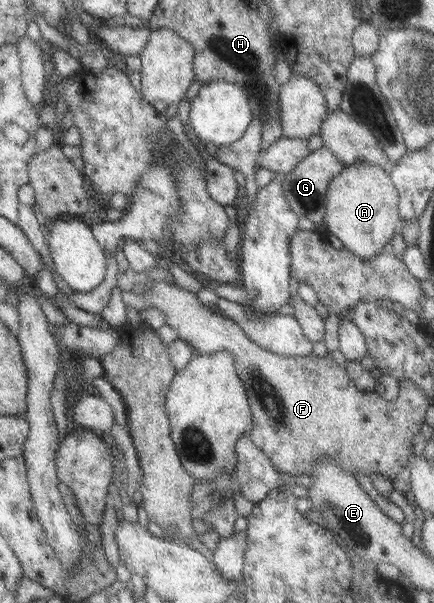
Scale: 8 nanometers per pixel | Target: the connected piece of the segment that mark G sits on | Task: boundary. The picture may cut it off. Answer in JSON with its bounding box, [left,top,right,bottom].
[279,147,344,226]

